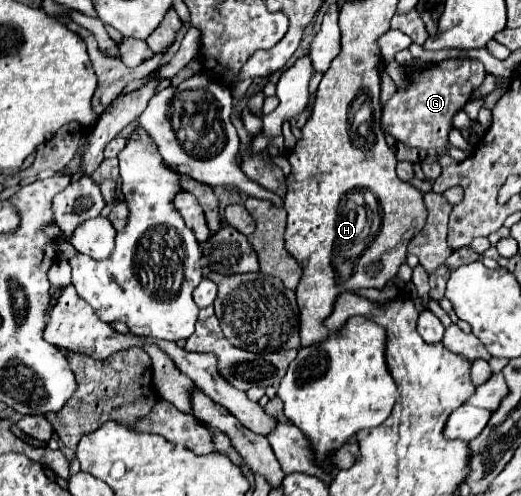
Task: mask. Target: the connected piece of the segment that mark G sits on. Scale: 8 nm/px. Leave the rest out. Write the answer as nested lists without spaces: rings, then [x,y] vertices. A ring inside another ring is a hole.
[[[447,58],[425,68],[411,70],[405,66],[407,86],[397,90],[383,106],[381,126],[385,134],[391,134],[405,146],[421,150],[443,150],[447,148],[449,130],[453,116],[467,104],[473,90],[481,86],[485,78],[485,68],[479,60],[471,58]]]

